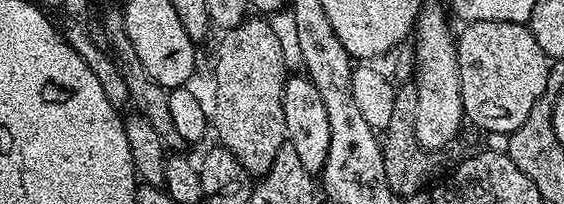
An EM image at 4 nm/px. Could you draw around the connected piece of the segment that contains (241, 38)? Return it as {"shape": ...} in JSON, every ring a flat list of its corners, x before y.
{"shape":[[247,18,235,28,225,29,222,41,218,44,218,57,214,60,214,108,212,104,212,128,218,131,217,143,236,154,240,166,250,172,251,177,265,176,280,154,280,146,287,143,284,126,284,86,288,69,286,69,286,52,282,49,282,40,278,32,266,18]]}

